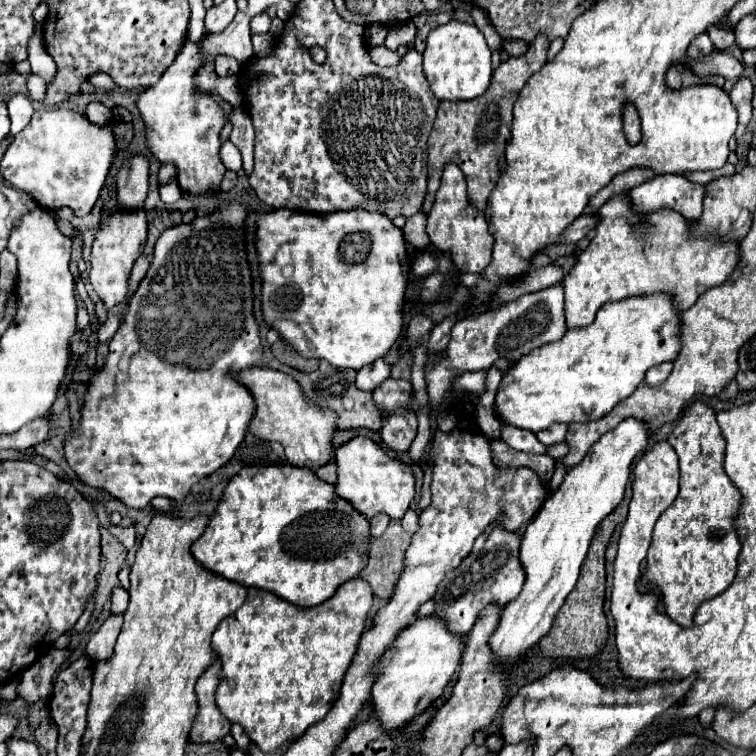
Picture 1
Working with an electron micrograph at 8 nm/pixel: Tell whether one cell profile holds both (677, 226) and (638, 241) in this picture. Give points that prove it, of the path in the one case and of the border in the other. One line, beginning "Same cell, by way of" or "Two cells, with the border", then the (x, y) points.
Same cell, by way of (673, 224)

